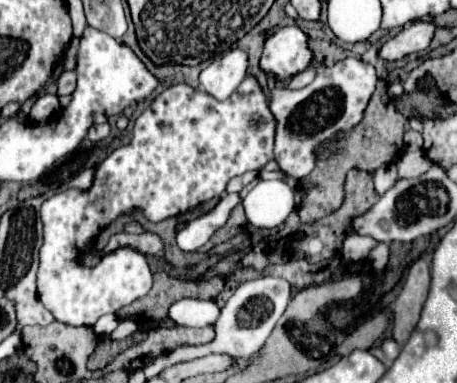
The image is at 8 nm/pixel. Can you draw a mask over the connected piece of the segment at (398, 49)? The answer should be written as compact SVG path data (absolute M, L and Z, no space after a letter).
M415 21L409 27L401 29L395 37L387 39L379 49L379 57L383 57L385 61L397 61L397 59L403 59L409 53L423 51L423 49L429 47L433 33L435 33L433 23Z

